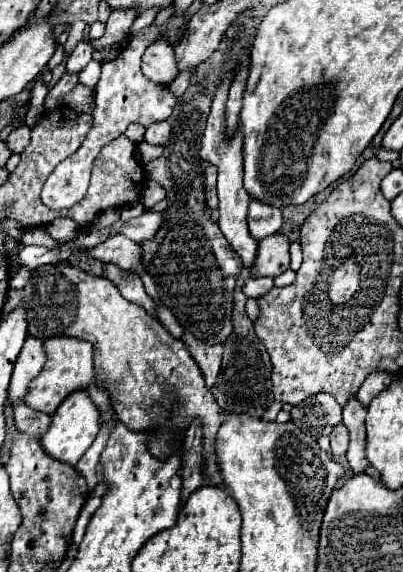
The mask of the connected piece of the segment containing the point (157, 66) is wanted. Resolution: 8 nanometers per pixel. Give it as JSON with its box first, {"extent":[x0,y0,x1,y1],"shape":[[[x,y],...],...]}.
{"extent":[142,35,178,83],"shape":[[[164,35],[152,41],[144,51],[142,73],[154,83],[172,83],[172,79],[178,75],[174,61],[174,47]]]}

